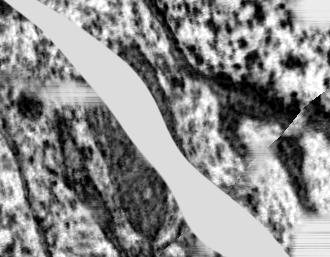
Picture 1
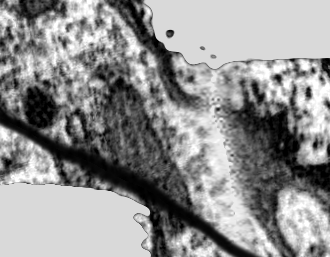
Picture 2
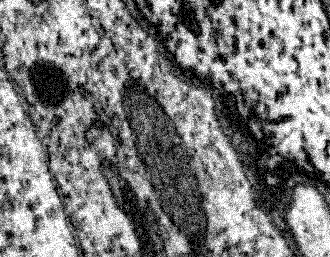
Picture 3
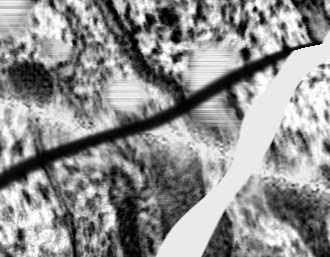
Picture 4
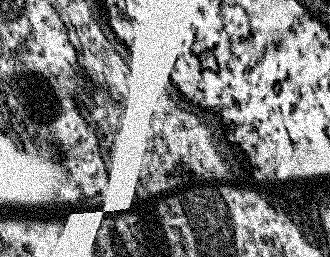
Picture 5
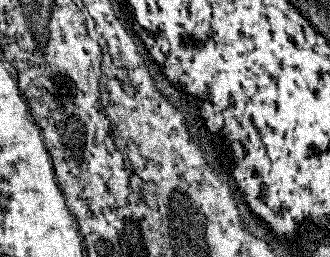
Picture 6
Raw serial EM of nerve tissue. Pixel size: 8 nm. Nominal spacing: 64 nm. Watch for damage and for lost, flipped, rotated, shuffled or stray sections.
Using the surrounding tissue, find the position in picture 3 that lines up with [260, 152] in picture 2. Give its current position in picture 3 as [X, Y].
[269, 146]

